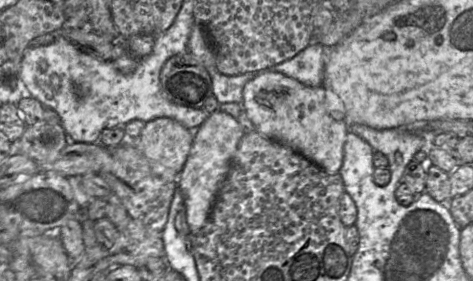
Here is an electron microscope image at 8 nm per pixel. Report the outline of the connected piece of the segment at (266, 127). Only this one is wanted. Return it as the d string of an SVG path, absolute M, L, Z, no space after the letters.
M258 71L257 73L259 74L245 85L241 104L254 124L255 131L288 146L325 170L328 174L338 174L343 164L344 144L350 131L350 125L346 121L346 116L342 120L335 120L328 113L326 88L323 85L309 87L278 72Z

